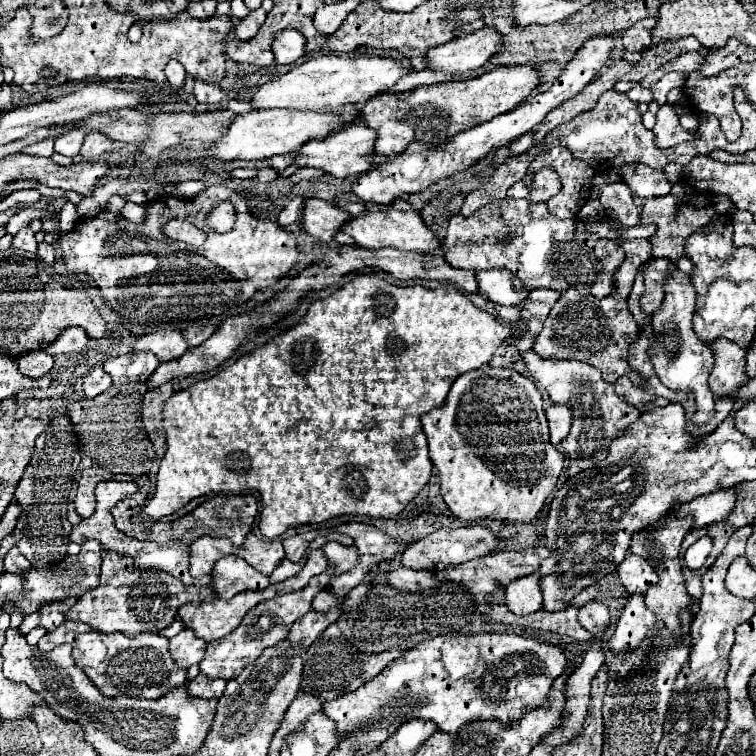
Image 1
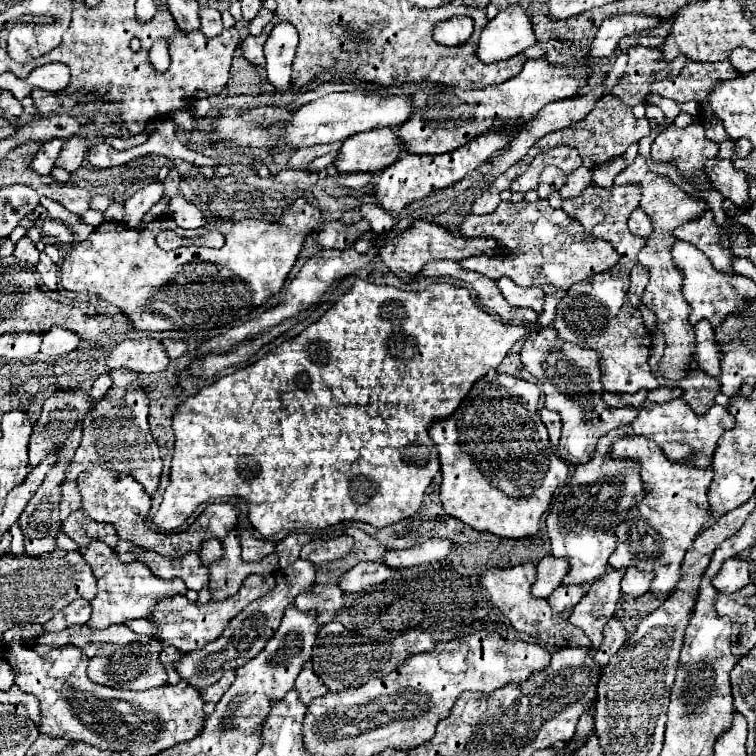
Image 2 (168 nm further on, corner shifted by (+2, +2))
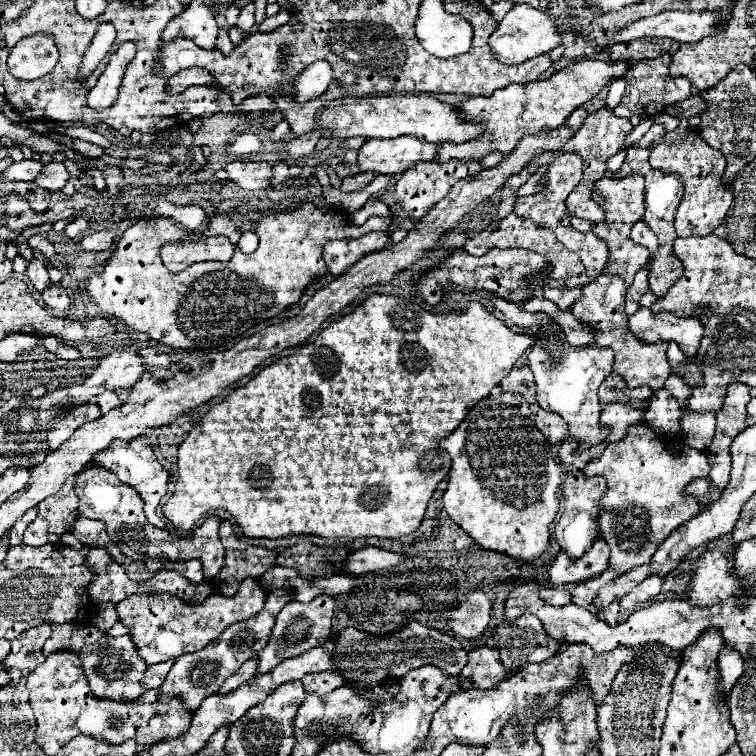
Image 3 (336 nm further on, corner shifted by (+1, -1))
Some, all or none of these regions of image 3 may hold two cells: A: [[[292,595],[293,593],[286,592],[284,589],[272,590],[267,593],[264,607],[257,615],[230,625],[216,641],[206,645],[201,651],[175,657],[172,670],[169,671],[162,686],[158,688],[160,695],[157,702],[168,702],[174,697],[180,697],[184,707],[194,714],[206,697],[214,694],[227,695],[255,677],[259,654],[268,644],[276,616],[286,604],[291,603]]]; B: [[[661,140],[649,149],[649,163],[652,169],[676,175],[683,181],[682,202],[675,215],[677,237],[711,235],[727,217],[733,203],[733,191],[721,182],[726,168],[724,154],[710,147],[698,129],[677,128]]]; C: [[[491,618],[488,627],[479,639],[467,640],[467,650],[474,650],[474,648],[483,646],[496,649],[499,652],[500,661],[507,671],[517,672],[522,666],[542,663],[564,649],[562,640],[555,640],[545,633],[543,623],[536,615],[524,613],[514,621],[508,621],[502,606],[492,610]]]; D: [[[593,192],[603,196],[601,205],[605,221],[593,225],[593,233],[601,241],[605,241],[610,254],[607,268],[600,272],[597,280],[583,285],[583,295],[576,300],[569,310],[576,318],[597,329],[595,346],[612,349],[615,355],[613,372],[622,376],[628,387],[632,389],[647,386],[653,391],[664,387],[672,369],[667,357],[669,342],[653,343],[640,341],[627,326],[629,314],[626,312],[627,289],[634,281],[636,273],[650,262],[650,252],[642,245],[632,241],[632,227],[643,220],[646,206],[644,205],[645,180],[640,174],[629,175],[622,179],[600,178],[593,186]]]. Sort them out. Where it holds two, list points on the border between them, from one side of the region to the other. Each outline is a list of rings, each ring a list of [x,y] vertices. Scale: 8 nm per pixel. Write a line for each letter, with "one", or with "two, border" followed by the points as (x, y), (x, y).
A: two, border (258, 655), (250, 657), (219, 687), (217, 693)
B: one
C: one
D: one

